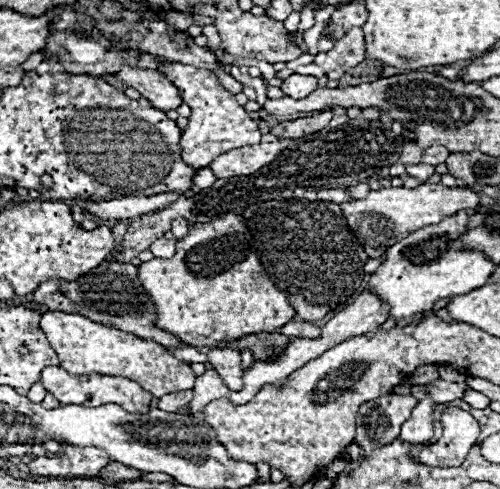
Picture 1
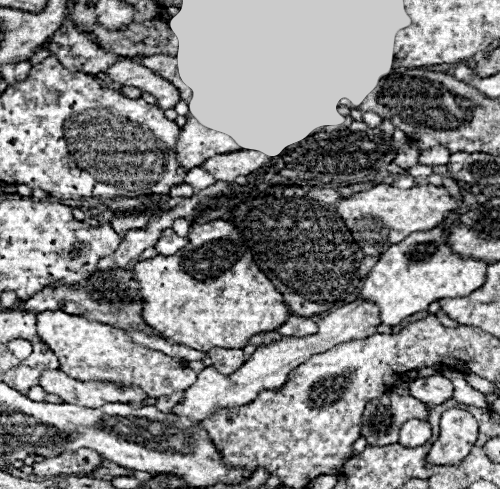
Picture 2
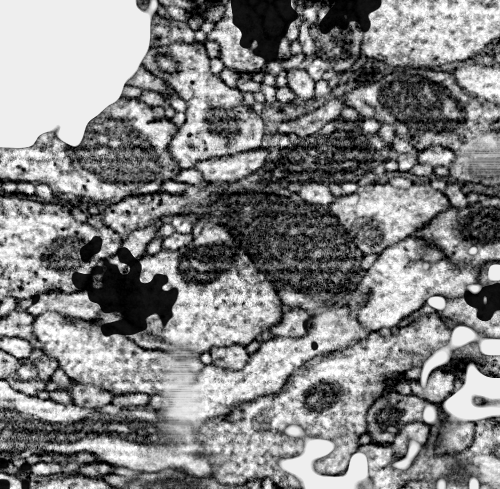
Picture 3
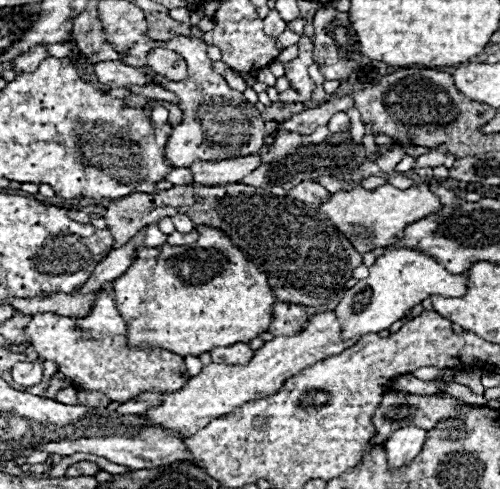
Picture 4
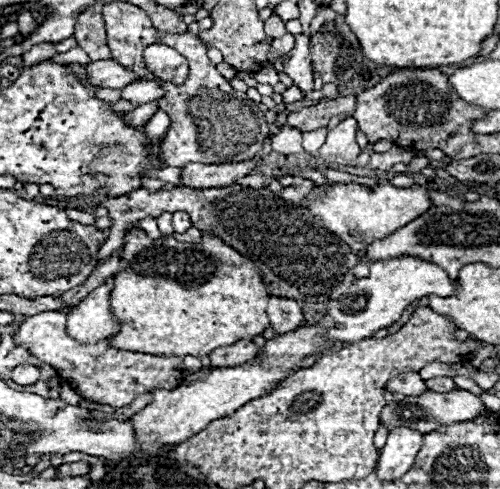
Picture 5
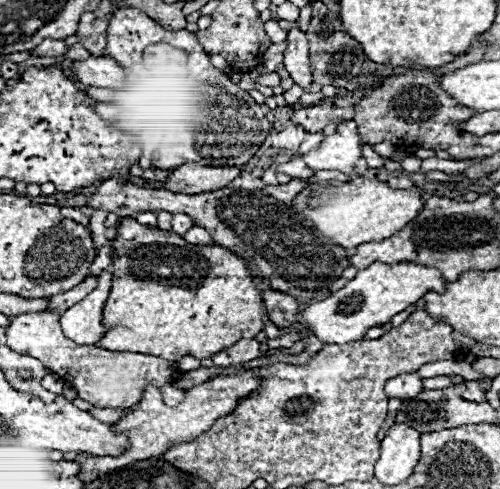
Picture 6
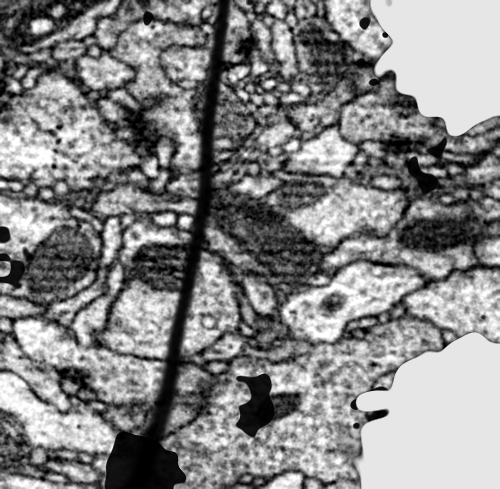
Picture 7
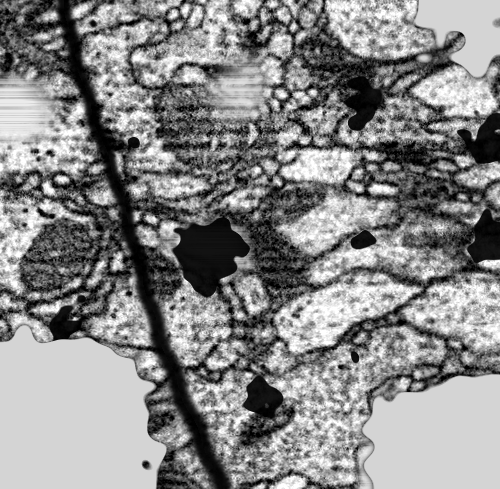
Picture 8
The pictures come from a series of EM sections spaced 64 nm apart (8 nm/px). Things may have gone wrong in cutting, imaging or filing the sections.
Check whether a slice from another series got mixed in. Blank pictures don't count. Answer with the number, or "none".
none

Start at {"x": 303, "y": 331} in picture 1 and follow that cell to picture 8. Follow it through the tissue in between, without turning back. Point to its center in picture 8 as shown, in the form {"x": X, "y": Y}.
{"x": 256, "y": 301}

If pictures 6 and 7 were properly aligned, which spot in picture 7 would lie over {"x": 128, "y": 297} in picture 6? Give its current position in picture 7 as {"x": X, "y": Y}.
{"x": 142, "y": 300}

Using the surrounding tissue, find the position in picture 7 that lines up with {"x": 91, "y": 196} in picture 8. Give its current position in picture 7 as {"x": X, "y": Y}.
{"x": 90, "y": 203}

